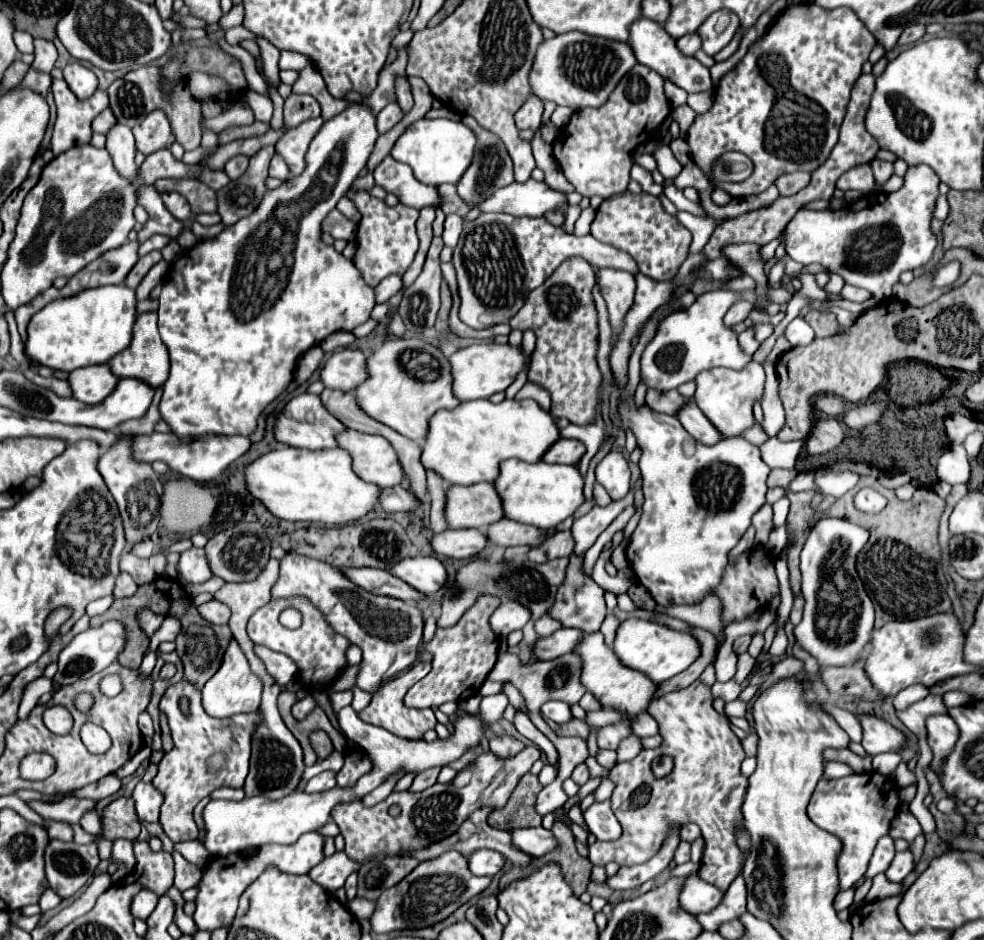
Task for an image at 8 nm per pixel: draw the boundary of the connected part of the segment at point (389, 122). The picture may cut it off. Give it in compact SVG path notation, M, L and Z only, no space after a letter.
M387 104L387 106L377 114L377 130L379 130L379 134L389 132L401 118L403 118L403 112L401 112L399 104Z

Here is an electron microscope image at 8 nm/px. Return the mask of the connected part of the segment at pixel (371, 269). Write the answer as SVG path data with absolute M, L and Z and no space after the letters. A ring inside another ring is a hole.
M349 190L347 196L355 202L357 210L363 216L359 222L359 230L357 230L357 254L353 258L363 280L369 286L377 286L385 276L403 274L409 268L409 264L413 262L415 252L419 248L419 238L417 238L417 228L415 228L419 212L415 208L407 208L403 204L397 204L391 208L389 206L381 208L381 200L371 198L365 190L357 192L357 194ZM381 218L383 218L387 230L381 230Z

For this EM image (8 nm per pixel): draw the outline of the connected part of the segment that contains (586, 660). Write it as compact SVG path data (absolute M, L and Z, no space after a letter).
M587 634L583 642L575 648L583 656L583 686L603 704L603 708L615 708L623 714L641 714L647 712L649 704L655 700L657 684L647 680L643 672L627 668L617 660L611 648L605 646L603 634Z

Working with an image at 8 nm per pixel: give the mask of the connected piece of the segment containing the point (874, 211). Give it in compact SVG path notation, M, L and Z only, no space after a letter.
M927 164L909 166L905 174L905 184L901 190L885 194L875 192L859 198L853 204L843 206L841 210L799 210L785 228L785 250L787 254L801 264L821 264L827 272L839 274L845 284L865 288L875 298L887 300L891 298L893 286L899 282L899 276L905 270L915 270L925 266L937 248L937 236L931 230L931 218L935 210L935 202L939 196L939 176Z

